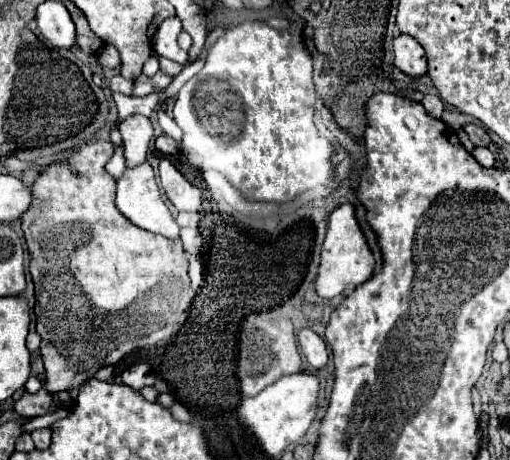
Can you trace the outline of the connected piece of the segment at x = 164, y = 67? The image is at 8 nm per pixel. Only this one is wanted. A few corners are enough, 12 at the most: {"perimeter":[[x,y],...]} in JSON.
{"perimeter":[[158,57],[160,71],[176,77],[182,71],[180,63]]}

